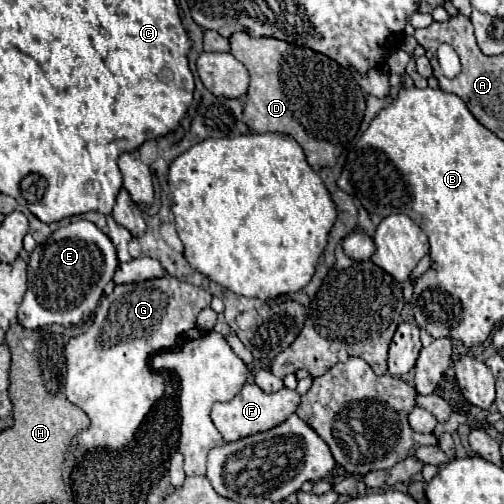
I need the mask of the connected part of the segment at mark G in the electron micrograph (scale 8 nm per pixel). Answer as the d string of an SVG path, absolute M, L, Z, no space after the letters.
M170 274L134 284L118 284L110 296L104 296L100 300L94 312L92 326L84 334L70 338L64 348L68 368L66 398L78 408L82 408L90 418L90 426L78 434L80 446L84 446L86 450L122 450L126 444L130 444L130 440L134 440L134 434L142 424L144 416L150 412L152 404L164 394L164 378L152 370L150 358L162 350L172 348L180 334L194 328L196 316L200 314L200 310L210 306L210 300L212 294L208 290L196 288Z

